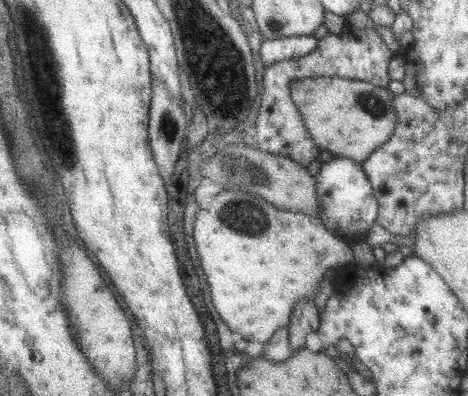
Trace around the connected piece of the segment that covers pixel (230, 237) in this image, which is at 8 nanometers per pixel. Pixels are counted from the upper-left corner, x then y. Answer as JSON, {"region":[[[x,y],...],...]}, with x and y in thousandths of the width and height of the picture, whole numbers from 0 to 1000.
{"region":[[[485,475],[455,495],[444,520],[425,530],[412,593],[470,798],[509,851],[564,871],[596,828],[620,818],[637,763],[669,763],[699,682],[756,664],[748,619],[714,596],[684,548],[594,525],[562,495],[526,482]]]}

